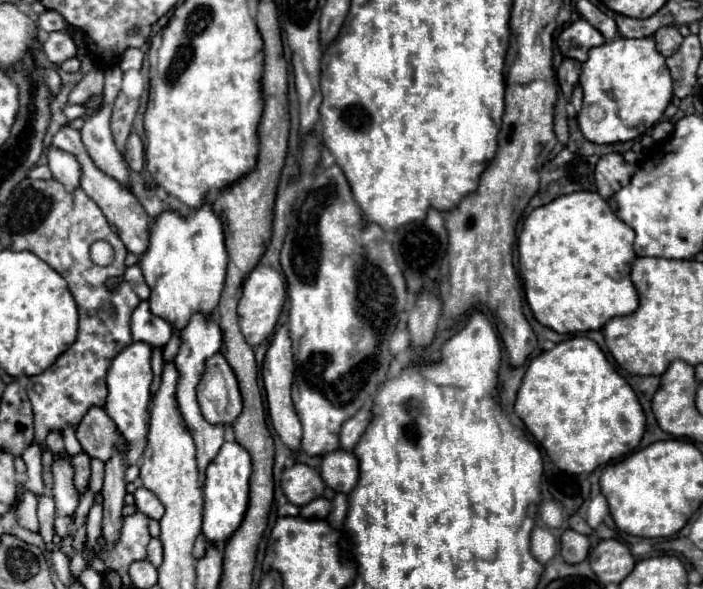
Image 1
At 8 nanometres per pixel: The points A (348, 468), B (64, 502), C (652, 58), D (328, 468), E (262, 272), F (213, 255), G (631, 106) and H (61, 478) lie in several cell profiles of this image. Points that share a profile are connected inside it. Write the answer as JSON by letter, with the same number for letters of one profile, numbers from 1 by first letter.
{"A":1,"B":2,"C":3,"D":1,"E":4,"F":5,"G":3,"H":2}

